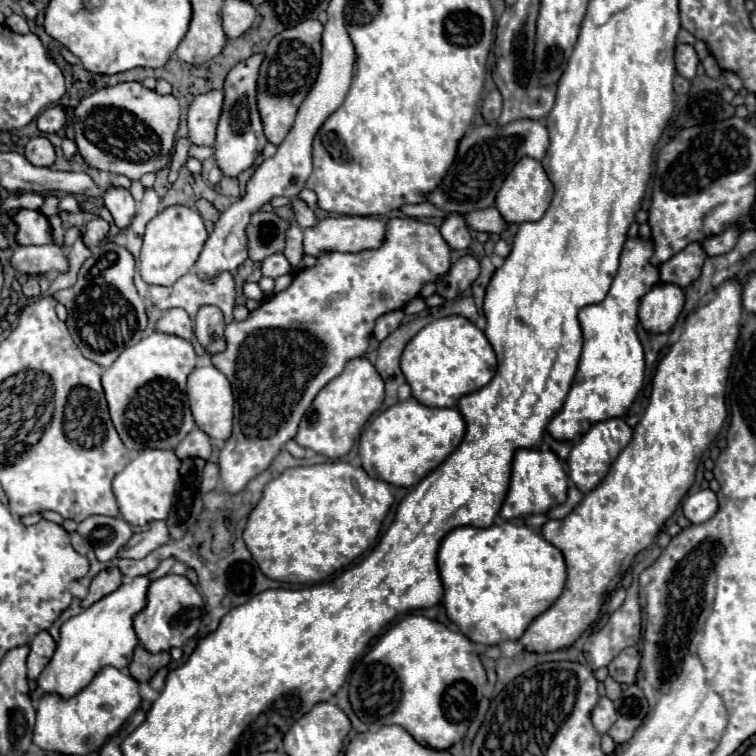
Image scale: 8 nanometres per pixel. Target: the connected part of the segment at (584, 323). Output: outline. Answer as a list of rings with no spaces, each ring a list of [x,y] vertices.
[[[639,237],[627,239],[607,297],[601,303],[581,309],[581,329],[585,335],[581,365],[575,373],[573,387],[567,393],[563,409],[547,425],[547,431],[553,439],[573,441],[575,437],[585,435],[595,423],[623,417],[643,387],[645,359],[635,325],[641,297],[659,281],[659,269],[649,263],[651,255],[651,243],[645,243]]]

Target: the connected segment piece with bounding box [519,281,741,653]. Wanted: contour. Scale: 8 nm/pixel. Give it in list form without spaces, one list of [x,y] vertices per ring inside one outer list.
[[[725,281],[715,289],[713,301],[687,319],[685,331],[681,333],[679,341],[673,343],[669,353],[657,365],[649,407],[637,423],[631,443],[611,465],[609,475],[599,487],[589,491],[583,497],[581,505],[577,505],[563,521],[549,519],[541,527],[541,535],[551,545],[561,549],[565,557],[567,583],[561,597],[545,613],[541,613],[519,639],[521,645],[531,653],[551,653],[557,649],[567,649],[581,637],[581,633],[599,617],[601,605],[609,599],[611,591],[617,587],[635,555],[655,541],[661,525],[675,513],[677,505],[687,495],[689,487],[695,481],[695,471],[703,451],[717,437],[728,416],[725,404],[727,373],[739,337],[739,321],[741,285],[737,285],[735,281]]]

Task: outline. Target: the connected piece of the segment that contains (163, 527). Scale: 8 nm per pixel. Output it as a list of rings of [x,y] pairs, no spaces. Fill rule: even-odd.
[[[153,521],[151,529],[147,531],[137,531],[127,545],[121,547],[121,553],[117,553],[119,559],[143,559],[147,557],[151,551],[155,551],[157,547],[169,543],[169,531],[167,531],[167,523],[165,521]]]

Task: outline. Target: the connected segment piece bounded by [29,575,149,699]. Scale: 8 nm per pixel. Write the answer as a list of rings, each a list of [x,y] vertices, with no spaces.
[[[145,575],[135,577],[131,583],[123,583],[117,591],[99,599],[83,613],[71,617],[61,625],[61,639],[57,643],[57,651],[49,665],[37,679],[37,689],[29,693],[29,697],[39,699],[45,693],[57,693],[59,697],[75,697],[93,675],[97,675],[105,665],[113,665],[121,671],[127,671],[133,649],[137,645],[137,635],[133,631],[133,617],[145,607],[145,593],[149,587],[149,579]]]

